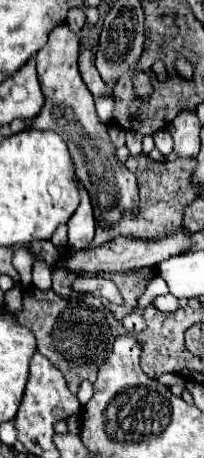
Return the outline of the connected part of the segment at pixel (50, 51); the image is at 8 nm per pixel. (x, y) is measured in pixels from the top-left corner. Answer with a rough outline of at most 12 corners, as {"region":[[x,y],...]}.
{"region":[[55,26],[35,56],[45,106],[29,126],[69,146],[95,218],[139,202],[77,70]]}

